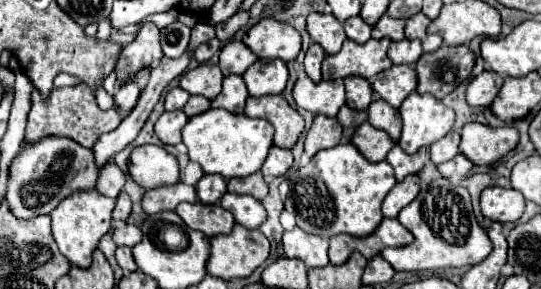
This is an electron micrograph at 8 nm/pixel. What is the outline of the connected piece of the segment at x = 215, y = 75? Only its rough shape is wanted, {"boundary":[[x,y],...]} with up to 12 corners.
{"boundary":[[199,64],[181,76],[189,94],[213,100],[221,92],[219,66]]}

